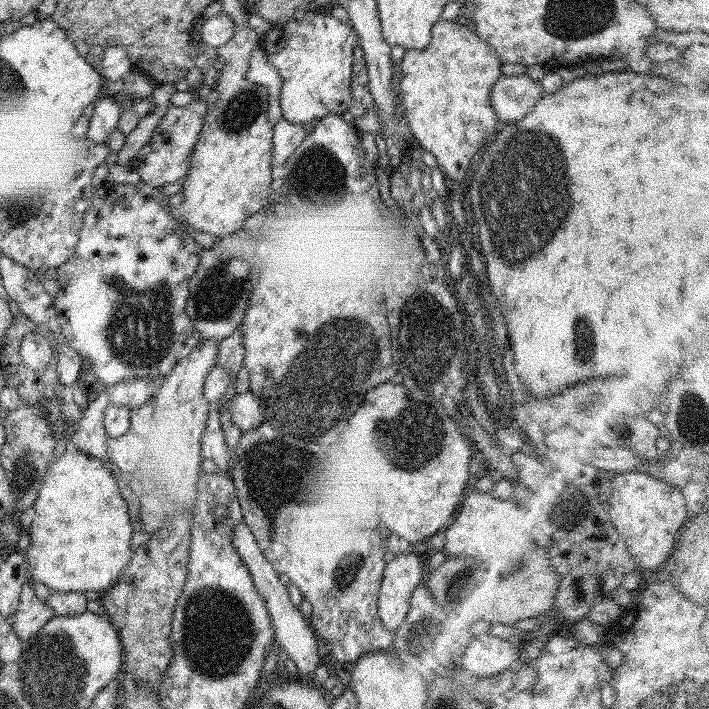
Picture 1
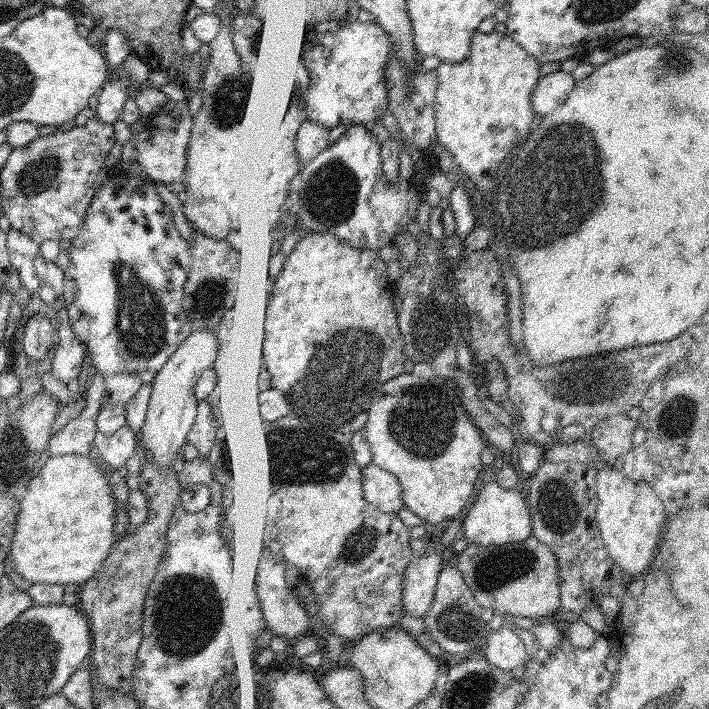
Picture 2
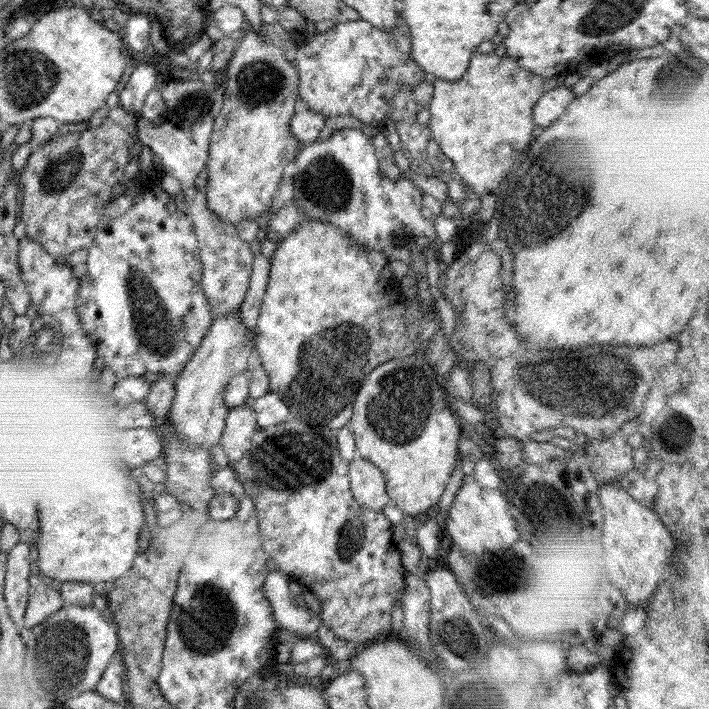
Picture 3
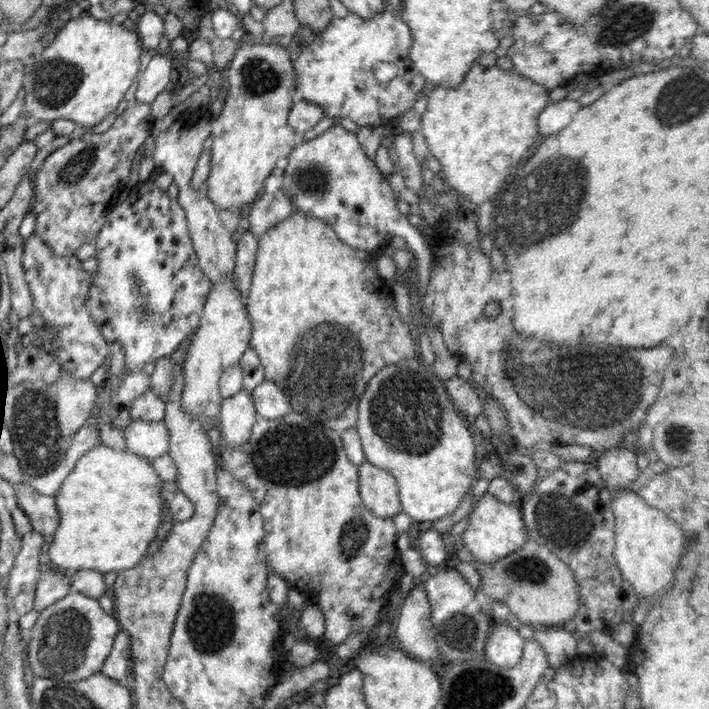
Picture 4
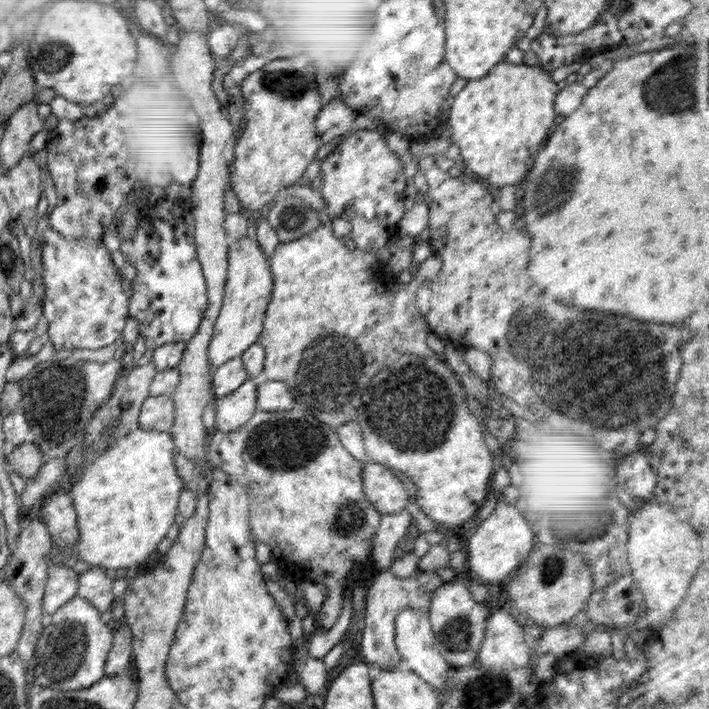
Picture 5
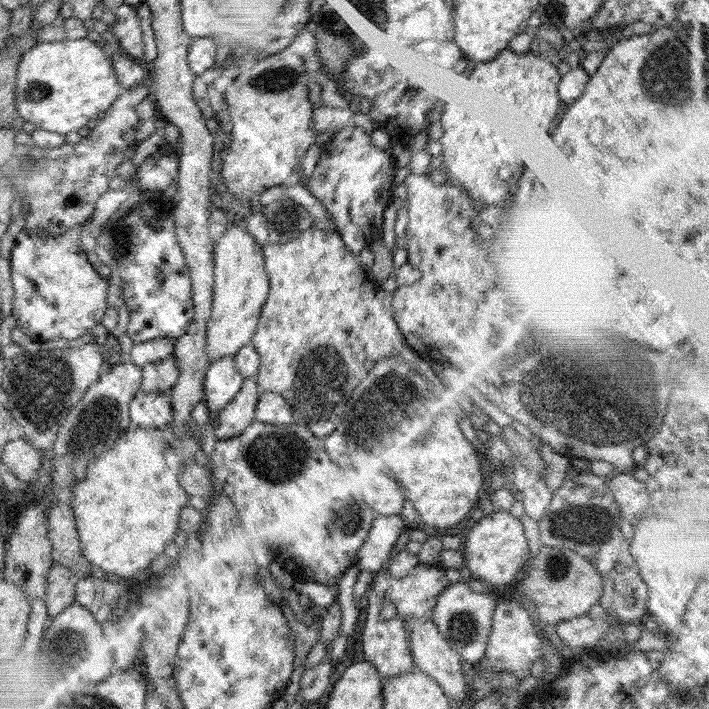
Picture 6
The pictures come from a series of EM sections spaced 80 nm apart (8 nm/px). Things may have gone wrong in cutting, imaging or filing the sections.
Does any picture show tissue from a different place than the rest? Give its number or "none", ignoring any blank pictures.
none

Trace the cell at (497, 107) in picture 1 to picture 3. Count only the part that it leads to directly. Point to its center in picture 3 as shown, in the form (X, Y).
(553, 103)

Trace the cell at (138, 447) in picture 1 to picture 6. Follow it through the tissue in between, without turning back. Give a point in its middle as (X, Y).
(150, 410)

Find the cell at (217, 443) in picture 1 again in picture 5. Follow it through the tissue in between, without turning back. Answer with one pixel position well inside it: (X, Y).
(233, 413)

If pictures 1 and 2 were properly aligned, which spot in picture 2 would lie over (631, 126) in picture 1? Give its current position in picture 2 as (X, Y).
(657, 104)

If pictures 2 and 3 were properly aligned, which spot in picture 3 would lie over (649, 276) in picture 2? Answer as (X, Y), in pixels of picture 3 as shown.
(629, 282)

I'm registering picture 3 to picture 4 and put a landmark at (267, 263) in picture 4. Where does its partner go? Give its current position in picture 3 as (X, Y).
(284, 275)

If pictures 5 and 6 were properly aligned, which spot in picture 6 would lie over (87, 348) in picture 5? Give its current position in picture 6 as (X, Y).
(60, 343)

